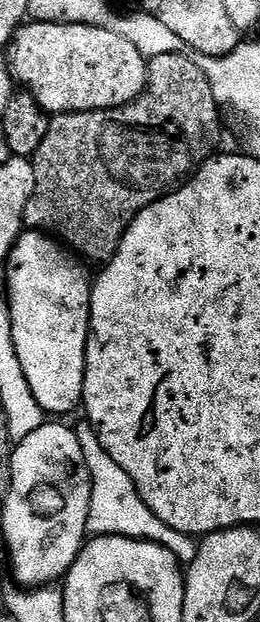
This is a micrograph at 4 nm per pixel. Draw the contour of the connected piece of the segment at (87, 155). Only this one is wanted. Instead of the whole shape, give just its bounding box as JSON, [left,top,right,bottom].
[25,53,222,263]

